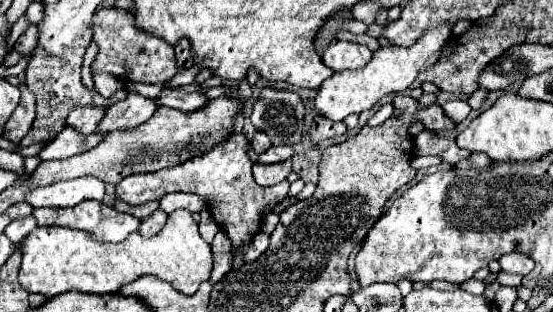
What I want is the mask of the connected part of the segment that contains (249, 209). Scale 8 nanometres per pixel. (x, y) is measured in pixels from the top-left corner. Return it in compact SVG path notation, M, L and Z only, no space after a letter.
M233 133L229 141L221 141L221 145L213 147L213 151L203 153L201 157L195 157L193 161L185 161L185 165L177 165L173 169L163 169L155 173L129 175L121 179L115 185L115 195L117 199L129 205L141 205L153 199L161 199L163 195L173 191L199 195L201 199L205 199L217 225L227 233L231 243L237 247L245 245L261 229L263 207L269 205L271 201L273 203L283 201L289 191L289 181L281 181L271 187L261 187L253 181L247 147L249 147L249 139L245 137L245 133Z

